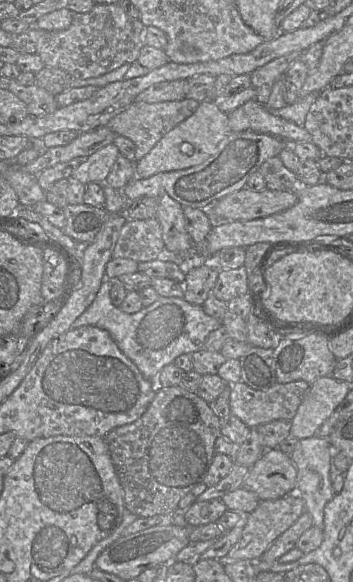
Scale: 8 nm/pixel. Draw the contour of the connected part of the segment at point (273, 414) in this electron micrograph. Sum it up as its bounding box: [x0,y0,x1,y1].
[230,380,309,428]

